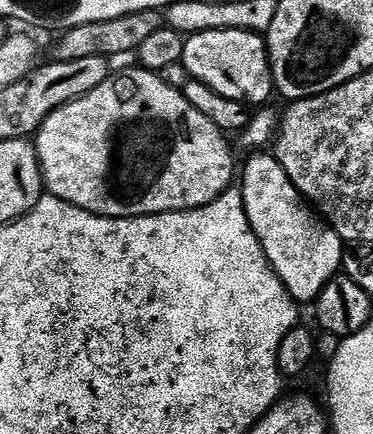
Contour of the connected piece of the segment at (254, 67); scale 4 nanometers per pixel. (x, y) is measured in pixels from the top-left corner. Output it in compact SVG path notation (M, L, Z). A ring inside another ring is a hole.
M218 29L190 35L184 40L182 61L195 82L210 85L210 89L214 89L214 93L222 93L222 97L255 105L266 102L274 95L272 66L263 34L238 29Z

